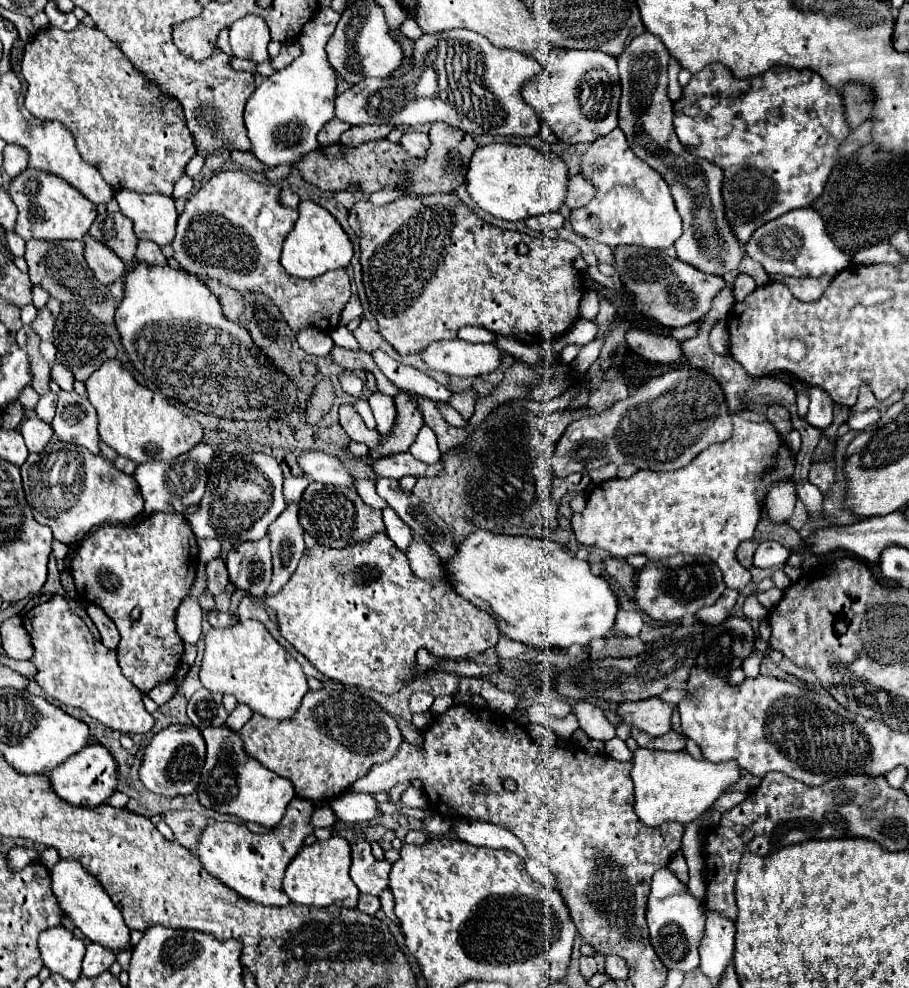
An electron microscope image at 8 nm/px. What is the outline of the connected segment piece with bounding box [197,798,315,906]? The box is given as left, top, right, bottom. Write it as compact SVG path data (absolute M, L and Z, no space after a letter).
M295 798L283 820L269 834L253 834L245 824L237 822L211 822L199 836L197 856L211 876L221 880L239 896L265 906L287 906L289 896L283 892L281 880L289 862L303 848L303 840L313 834L313 826L309 822L313 810L315 804L311 800Z

